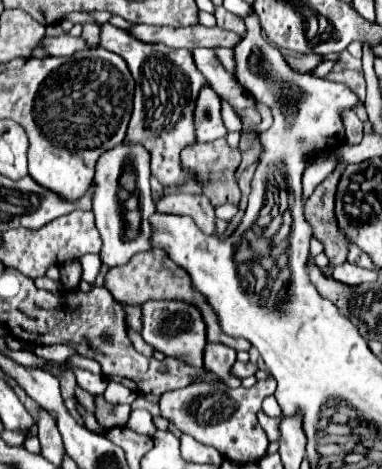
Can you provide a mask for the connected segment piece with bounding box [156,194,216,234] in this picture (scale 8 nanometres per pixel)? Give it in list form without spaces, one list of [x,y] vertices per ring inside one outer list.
[[[172,194],[170,200],[164,196],[158,202],[158,212],[162,214],[180,214],[180,216],[190,216],[196,226],[204,234],[216,234],[216,216],[214,216],[214,206],[206,196],[190,196],[190,194]]]

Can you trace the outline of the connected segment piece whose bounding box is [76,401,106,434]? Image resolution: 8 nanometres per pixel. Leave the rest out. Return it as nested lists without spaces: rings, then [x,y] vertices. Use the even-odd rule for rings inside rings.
[[[77,401],[76,404],[77,411],[81,414],[86,428],[88,428],[92,432],[104,434],[106,430],[100,426],[100,424],[97,422],[95,416],[93,414],[90,414],[89,412],[86,412],[84,408],[82,408],[82,405],[79,401]]]

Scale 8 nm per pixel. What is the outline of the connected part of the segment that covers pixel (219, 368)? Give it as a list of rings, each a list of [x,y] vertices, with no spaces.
[[[208,344],[204,350],[204,368],[216,372],[229,388],[237,388],[241,380],[228,374],[230,366],[236,360],[236,352],[224,344]]]

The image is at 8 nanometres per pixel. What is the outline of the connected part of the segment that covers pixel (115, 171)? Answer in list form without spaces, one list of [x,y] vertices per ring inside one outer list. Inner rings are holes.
[[[118,144],[116,148],[104,152],[96,162],[96,192],[94,192],[94,208],[96,228],[102,236],[100,258],[106,266],[120,266],[128,262],[138,252],[152,250],[150,246],[150,216],[156,212],[150,198],[150,156],[142,146],[126,146]]]

